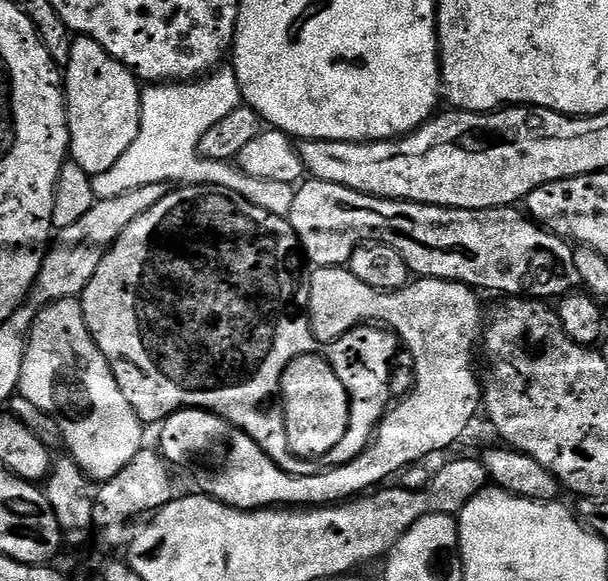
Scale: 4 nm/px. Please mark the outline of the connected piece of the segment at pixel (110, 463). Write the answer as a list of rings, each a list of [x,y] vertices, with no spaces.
[[[76,299],[59,300],[56,304],[42,307],[38,311],[33,328],[29,331],[29,345],[23,358],[19,392],[35,402],[39,410],[43,410],[57,423],[64,447],[69,447],[68,455],[90,481],[104,482],[115,478],[146,443],[146,429],[135,414],[131,402],[123,398],[123,390],[119,390],[119,382],[115,382],[111,366],[93,341],[93,335],[85,321],[85,312]]]

